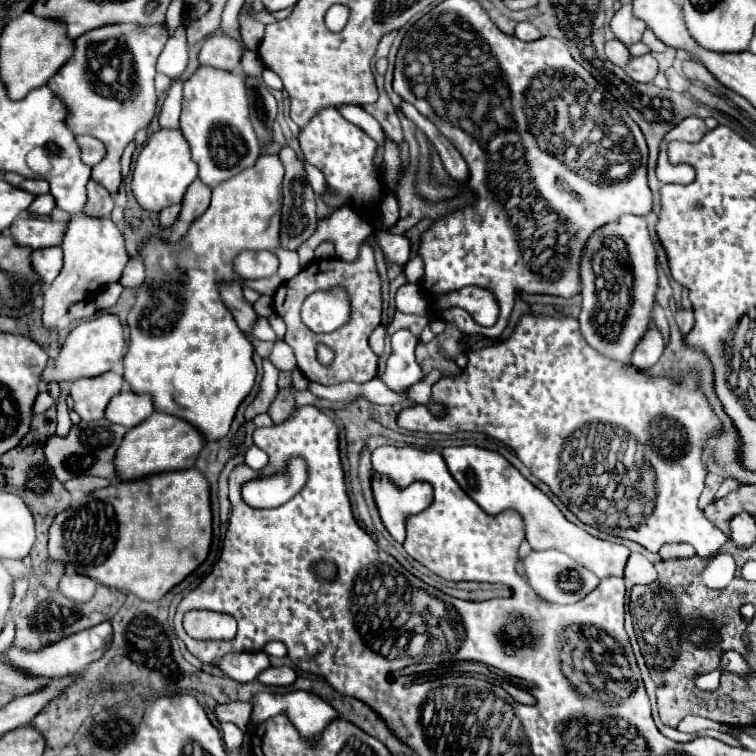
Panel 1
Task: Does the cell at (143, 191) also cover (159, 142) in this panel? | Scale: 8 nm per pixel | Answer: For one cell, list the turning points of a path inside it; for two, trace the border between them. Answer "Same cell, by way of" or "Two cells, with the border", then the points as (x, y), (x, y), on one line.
Same cell, by way of (152, 167)

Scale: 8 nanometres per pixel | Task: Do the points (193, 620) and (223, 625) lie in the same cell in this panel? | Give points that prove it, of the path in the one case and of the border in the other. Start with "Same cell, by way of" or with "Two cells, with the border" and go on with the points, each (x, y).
Same cell, by way of (220, 630)

